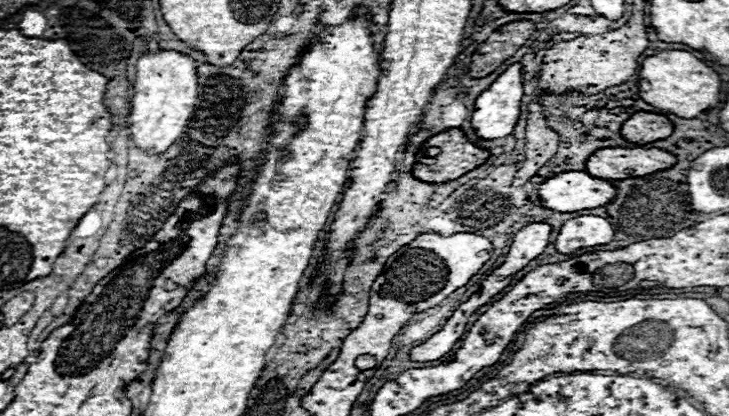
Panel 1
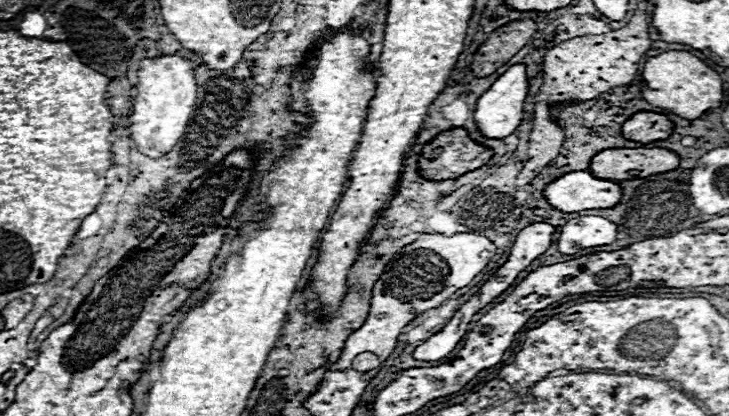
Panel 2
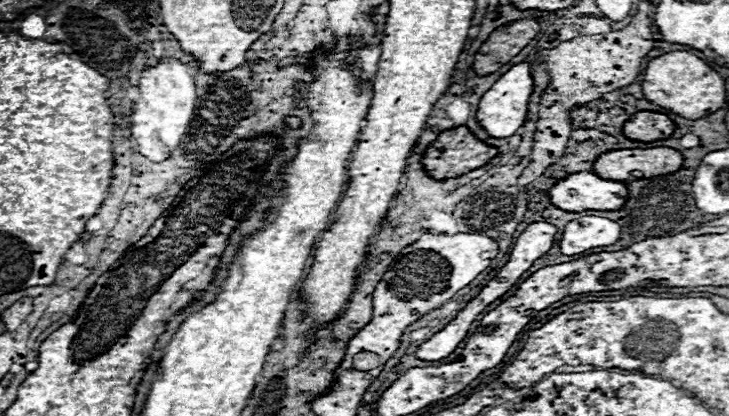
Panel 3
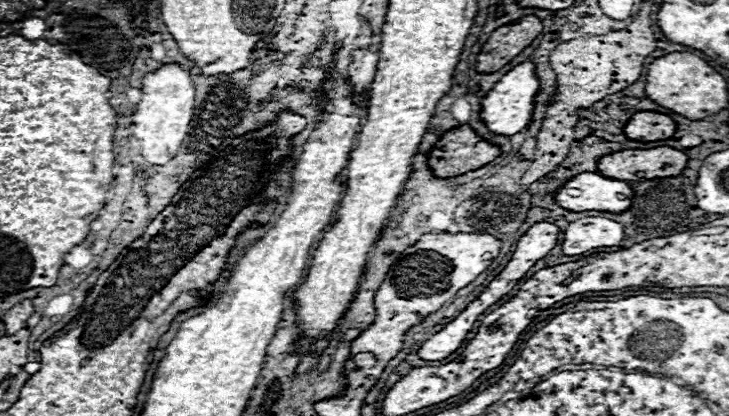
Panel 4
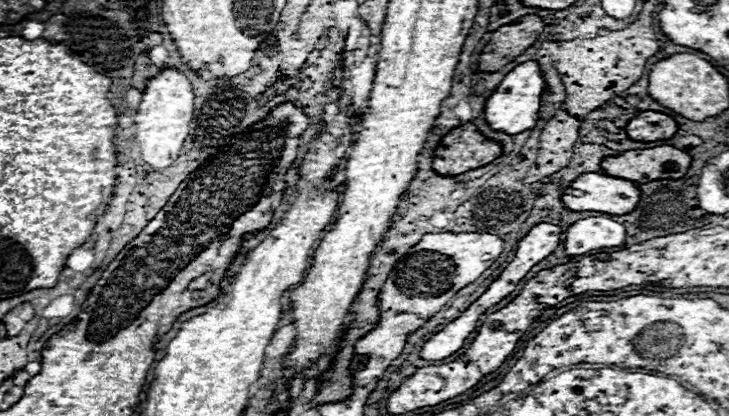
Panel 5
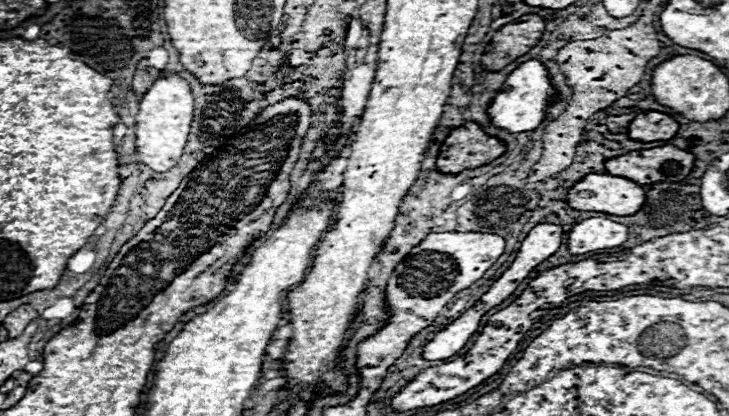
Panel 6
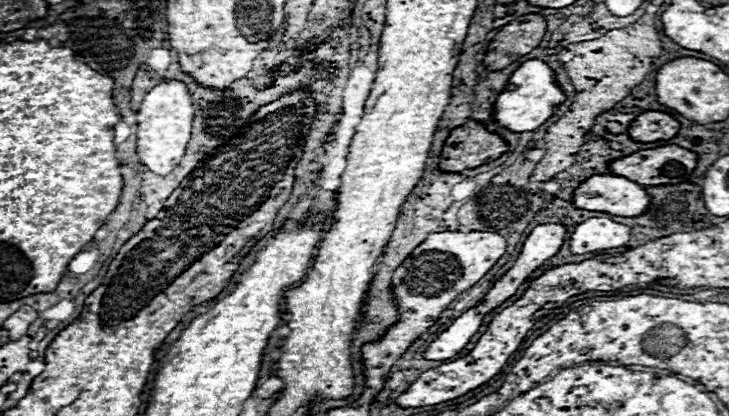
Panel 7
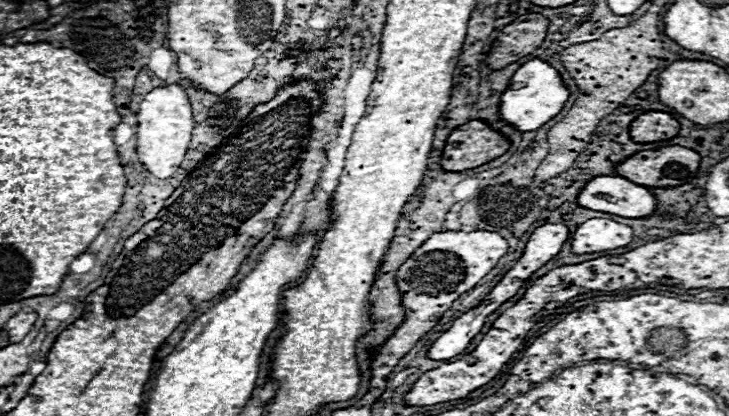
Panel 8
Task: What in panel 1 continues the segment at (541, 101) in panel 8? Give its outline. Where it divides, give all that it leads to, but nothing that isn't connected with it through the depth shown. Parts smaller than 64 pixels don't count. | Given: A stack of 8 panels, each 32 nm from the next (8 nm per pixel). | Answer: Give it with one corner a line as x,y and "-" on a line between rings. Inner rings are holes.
512,64
508,66
474,102
474,110
472,110
472,128
476,130
476,134
482,140
492,140
492,138
500,138
500,136
508,136
518,120
518,112
520,112
520,100
524,96
522,92
522,66
520,64

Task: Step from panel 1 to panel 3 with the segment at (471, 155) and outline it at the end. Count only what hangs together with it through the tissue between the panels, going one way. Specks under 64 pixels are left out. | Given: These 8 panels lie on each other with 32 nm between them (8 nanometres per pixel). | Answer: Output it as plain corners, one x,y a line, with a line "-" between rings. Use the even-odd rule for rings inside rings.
458,126
438,134
420,162
430,178
446,180
488,164
496,154
496,148
476,140
466,126

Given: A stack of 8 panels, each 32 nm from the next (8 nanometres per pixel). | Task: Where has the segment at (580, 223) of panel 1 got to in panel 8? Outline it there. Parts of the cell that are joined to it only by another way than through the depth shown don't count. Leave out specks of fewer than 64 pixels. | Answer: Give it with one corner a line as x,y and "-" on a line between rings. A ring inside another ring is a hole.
590,218
572,232
572,252
590,254
630,244
632,228
608,218

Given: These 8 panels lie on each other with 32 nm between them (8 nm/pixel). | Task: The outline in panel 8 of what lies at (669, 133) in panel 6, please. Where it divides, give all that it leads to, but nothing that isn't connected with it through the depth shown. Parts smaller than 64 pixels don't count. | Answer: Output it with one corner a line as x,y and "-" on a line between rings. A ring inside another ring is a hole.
644,112
640,114
632,124
630,124
630,136
634,142
660,142
660,140
670,140
678,136
680,124
666,112

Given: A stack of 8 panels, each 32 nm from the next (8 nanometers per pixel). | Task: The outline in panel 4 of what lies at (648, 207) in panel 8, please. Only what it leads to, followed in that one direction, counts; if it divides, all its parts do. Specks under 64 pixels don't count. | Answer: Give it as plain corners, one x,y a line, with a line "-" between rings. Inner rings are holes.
598,172
576,174
554,194
556,204
570,212
624,212
632,198
634,192
628,182
604,178

